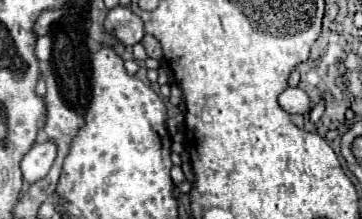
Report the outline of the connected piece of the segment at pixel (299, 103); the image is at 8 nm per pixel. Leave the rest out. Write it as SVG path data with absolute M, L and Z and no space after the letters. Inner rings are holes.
M287 87L281 95L279 95L279 105L287 111L287 113L307 113L309 107L309 95L299 89L299 87Z

